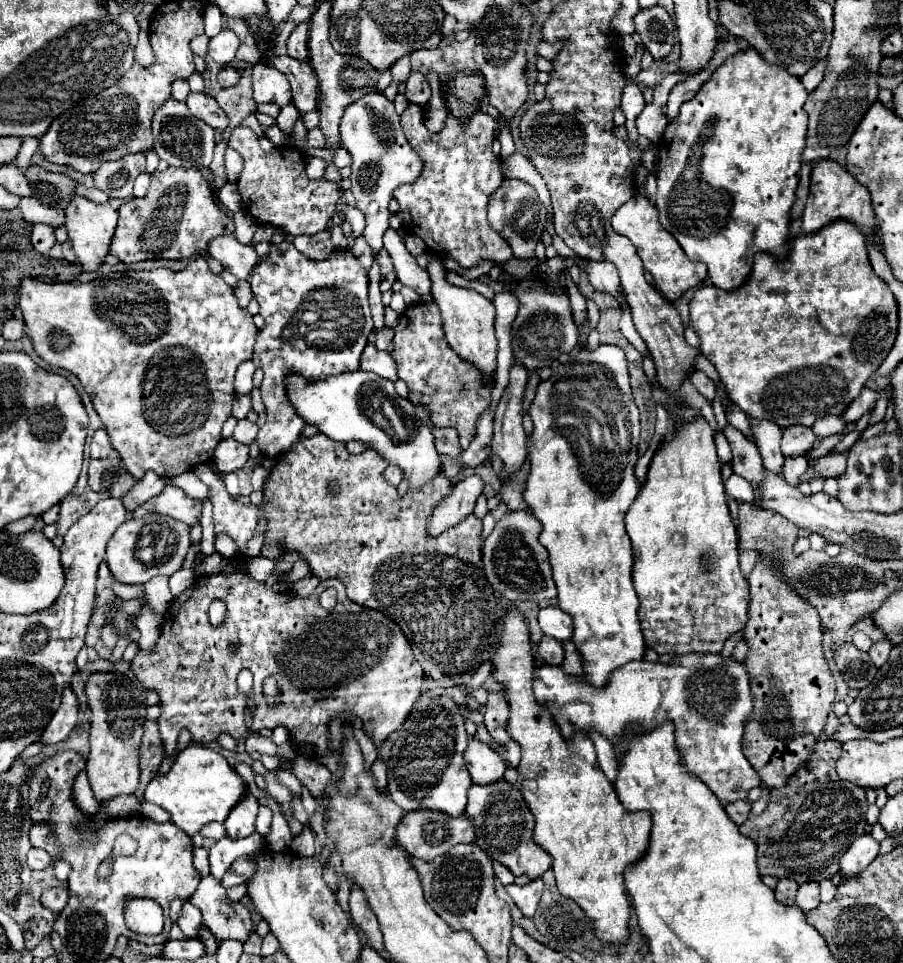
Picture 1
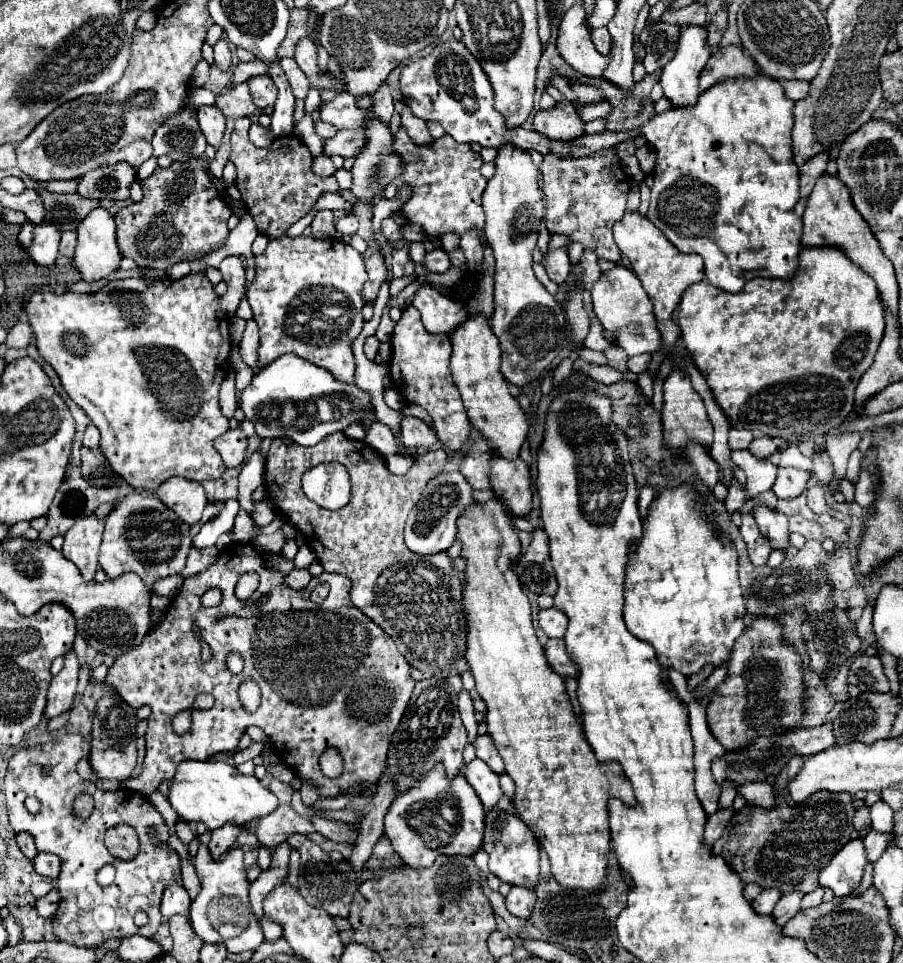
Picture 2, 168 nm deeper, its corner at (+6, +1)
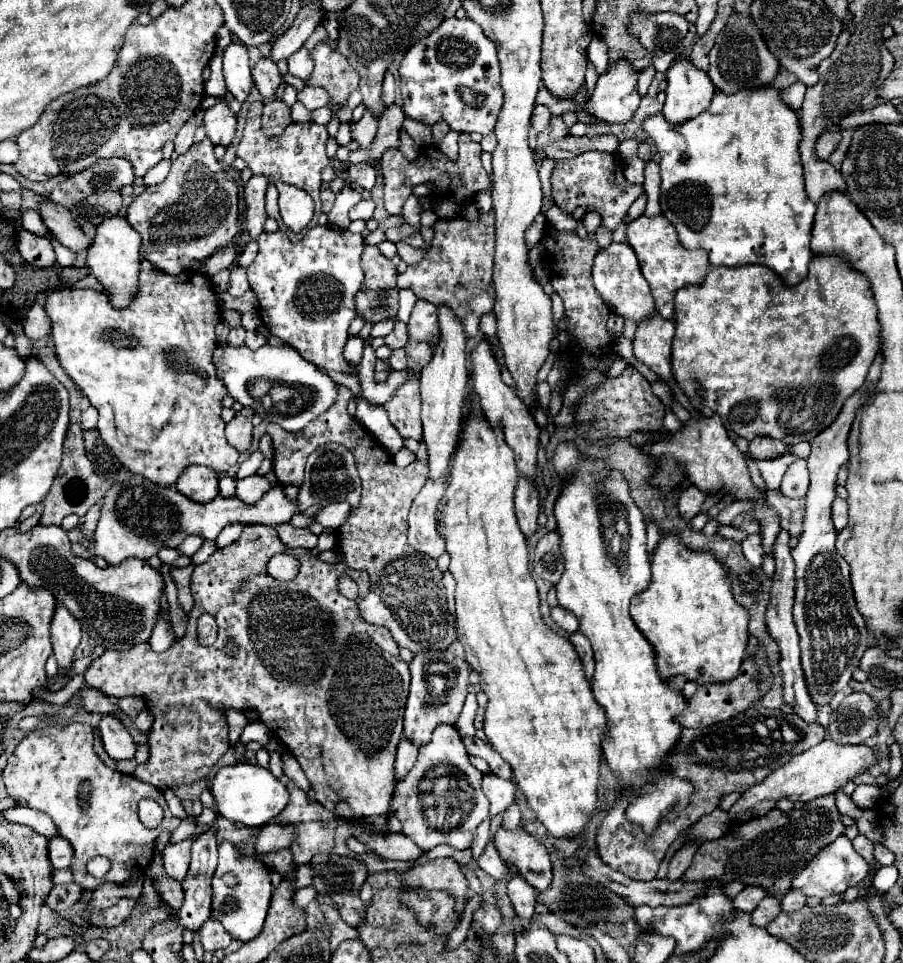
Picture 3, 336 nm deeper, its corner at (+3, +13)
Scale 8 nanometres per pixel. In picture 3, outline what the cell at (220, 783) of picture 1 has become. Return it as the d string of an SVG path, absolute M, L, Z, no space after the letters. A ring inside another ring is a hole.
M237 762L233 766L221 766L211 782L211 794L223 818L245 826L263 826L271 822L289 802L287 788L267 768L245 762Z

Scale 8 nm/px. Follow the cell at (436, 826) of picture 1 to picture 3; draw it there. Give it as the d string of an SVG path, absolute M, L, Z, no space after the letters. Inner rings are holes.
M449 724L435 728L433 740L419 748L419 756L411 772L395 786L391 810L403 824L403 834L421 850L433 850L439 844L449 844L457 850L471 848L477 826L489 816L489 800L481 792L481 772L471 766L469 754L461 736Z

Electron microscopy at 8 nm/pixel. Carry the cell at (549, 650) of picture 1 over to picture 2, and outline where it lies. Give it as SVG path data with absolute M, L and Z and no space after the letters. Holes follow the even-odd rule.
M548 640L546 656L548 656L548 662L554 668L554 672L558 672L560 676L566 676L566 678L574 678L574 680L578 678L578 664L574 664L574 660L570 660L564 640Z

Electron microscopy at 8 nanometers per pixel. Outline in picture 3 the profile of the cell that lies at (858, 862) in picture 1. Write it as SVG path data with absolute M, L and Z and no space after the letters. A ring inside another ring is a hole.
M839 836L833 844L825 846L825 852L819 852L819 856L815 856L801 874L797 874L797 880L793 880L793 888L803 890L807 896L817 896L817 898L825 898L829 894L837 894L837 892L845 892L847 888L855 886L859 880L865 878L865 874L869 872L867 860L863 856L859 856L851 844L851 840L847 836Z

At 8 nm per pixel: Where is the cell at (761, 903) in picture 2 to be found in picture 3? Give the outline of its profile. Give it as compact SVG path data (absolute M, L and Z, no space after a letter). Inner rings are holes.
M747 886L743 892L739 892L733 902L735 902L735 908L741 910L741 912L753 912L757 908L757 904L767 896L769 892L765 888L759 888L759 886Z

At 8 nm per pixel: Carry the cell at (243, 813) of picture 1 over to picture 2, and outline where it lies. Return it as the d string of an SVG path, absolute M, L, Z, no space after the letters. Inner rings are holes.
M226 824L226 826L222 826L222 828L218 828L218 830L212 832L212 840L208 844L212 860L220 860L220 856L226 854L232 848L232 842L240 834L240 830L242 828L234 826L234 824Z

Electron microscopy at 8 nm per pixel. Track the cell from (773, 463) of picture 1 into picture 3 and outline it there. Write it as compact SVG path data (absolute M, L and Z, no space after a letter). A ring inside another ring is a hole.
M797 458L785 472L783 482L781 482L781 492L787 498L803 498L807 494L809 488L809 468L807 468L807 460Z

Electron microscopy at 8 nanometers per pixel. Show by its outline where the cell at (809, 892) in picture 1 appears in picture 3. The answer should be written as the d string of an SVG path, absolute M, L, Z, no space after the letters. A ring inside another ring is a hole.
M765 896L761 904L753 910L753 924L767 926L781 912L781 900L775 896Z

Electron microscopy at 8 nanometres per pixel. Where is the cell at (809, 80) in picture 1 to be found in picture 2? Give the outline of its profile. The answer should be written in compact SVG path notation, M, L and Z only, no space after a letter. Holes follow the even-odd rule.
M794 80L794 82L780 82L782 84L782 88L784 88L784 92L786 92L786 96L792 100L792 102L798 102L798 100L802 100L802 98L806 98L808 96L808 88L810 88L810 84L806 84L806 82L802 82L802 80Z

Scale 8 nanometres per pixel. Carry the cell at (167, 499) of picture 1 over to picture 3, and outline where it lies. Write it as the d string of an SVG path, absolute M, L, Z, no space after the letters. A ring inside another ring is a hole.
M191 464L175 482L175 490L197 504L207 504L217 496L217 474L211 468Z

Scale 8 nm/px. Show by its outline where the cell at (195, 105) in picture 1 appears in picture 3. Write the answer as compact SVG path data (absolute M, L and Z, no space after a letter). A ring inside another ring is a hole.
M217 102L215 106L205 110L205 118L203 118L203 126L207 130L207 138L213 144L221 144L221 146L229 146L229 142L235 136L235 114L229 110L227 102Z

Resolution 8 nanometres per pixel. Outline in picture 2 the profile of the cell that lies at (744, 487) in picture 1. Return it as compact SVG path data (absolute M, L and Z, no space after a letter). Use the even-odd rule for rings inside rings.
M746 514L746 516L742 518L740 532L742 532L742 538L744 538L744 542L746 542L750 562L752 562L752 564L756 564L756 566L766 564L766 560L768 560L768 556L770 556L772 548L770 548L768 538L760 534L760 530L758 530L758 526L756 526L754 516Z

